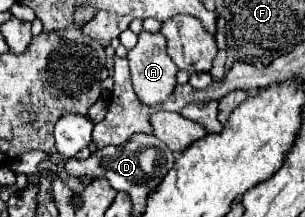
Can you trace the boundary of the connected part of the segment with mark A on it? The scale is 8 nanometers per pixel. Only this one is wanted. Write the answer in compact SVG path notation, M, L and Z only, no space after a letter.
M142 31L138 35L138 45L132 51L128 51L128 63L134 91L140 97L140 101L144 101L144 105L158 105L160 101L166 101L172 95L172 89L176 87L178 67L166 53L166 39L162 33Z

